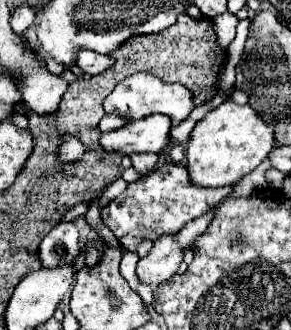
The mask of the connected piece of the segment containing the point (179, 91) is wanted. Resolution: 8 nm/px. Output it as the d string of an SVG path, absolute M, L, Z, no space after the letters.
M135 74L135 76L129 76L125 78L123 82L119 82L115 86L115 90L107 96L105 100L105 114L119 114L123 120L131 122L131 120L141 120L149 114L165 114L169 116L169 120L173 122L173 126L181 124L193 110L193 98L191 98L191 92L185 88L185 86L179 86L179 84L167 84L163 80L159 80L157 76L153 74Z

